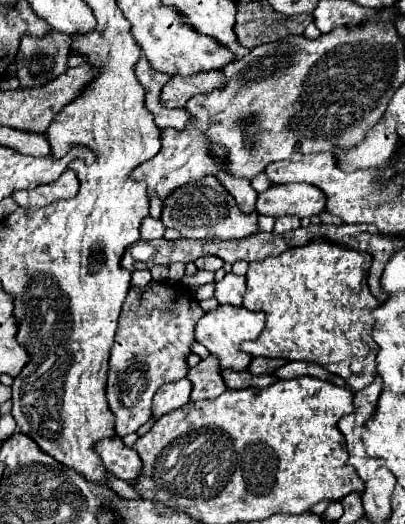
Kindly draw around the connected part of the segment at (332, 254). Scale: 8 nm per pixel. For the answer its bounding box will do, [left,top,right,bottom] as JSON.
[240,241,378,391]

